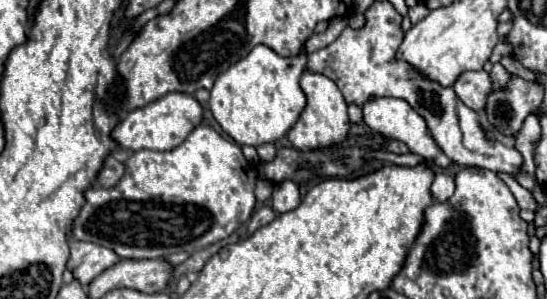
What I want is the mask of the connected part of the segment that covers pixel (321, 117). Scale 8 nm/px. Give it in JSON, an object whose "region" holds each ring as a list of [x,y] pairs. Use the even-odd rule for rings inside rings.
{"region":[[[304,71],[302,79],[300,79],[300,87],[306,93],[308,101],[306,101],[306,109],[302,111],[298,123],[288,131],[288,139],[294,145],[294,149],[314,151],[314,149],[322,149],[322,147],[342,145],[348,137],[350,121],[348,121],[348,105],[342,97],[340,89],[336,87],[336,83],[332,79],[328,79],[326,75]]]}

